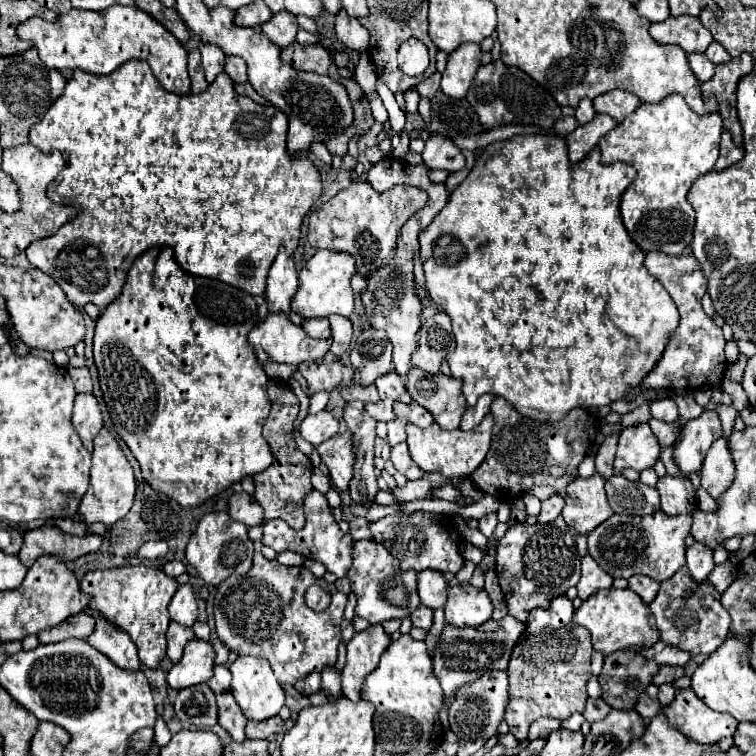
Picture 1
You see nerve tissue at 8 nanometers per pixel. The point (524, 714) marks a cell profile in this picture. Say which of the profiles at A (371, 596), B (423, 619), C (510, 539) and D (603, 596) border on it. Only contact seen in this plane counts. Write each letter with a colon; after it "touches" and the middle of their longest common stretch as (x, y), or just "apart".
A: apart
B: apart
C: touches (543, 607)
D: touches (584, 627)

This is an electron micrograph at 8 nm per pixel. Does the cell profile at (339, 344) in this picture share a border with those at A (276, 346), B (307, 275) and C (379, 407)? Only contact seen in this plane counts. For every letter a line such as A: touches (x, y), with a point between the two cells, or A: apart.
A: touches (331, 343)
B: touches (338, 314)
C: apart

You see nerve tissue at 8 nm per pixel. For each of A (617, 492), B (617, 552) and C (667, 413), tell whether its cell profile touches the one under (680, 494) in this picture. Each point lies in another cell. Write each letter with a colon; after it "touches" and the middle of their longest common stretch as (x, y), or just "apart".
A: touches (659, 496)
B: touches (674, 515)
C: apart

